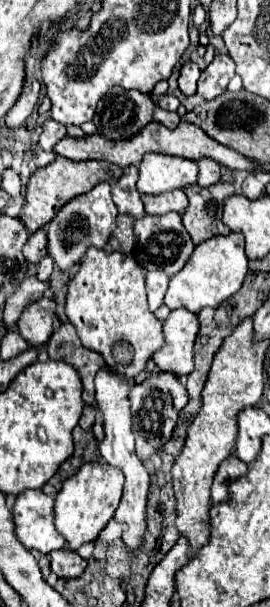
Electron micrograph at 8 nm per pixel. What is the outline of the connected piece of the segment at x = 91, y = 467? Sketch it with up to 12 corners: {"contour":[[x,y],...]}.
{"contour":[[84,464],[56,496],[70,550],[94,542],[122,498],[124,476]]}

